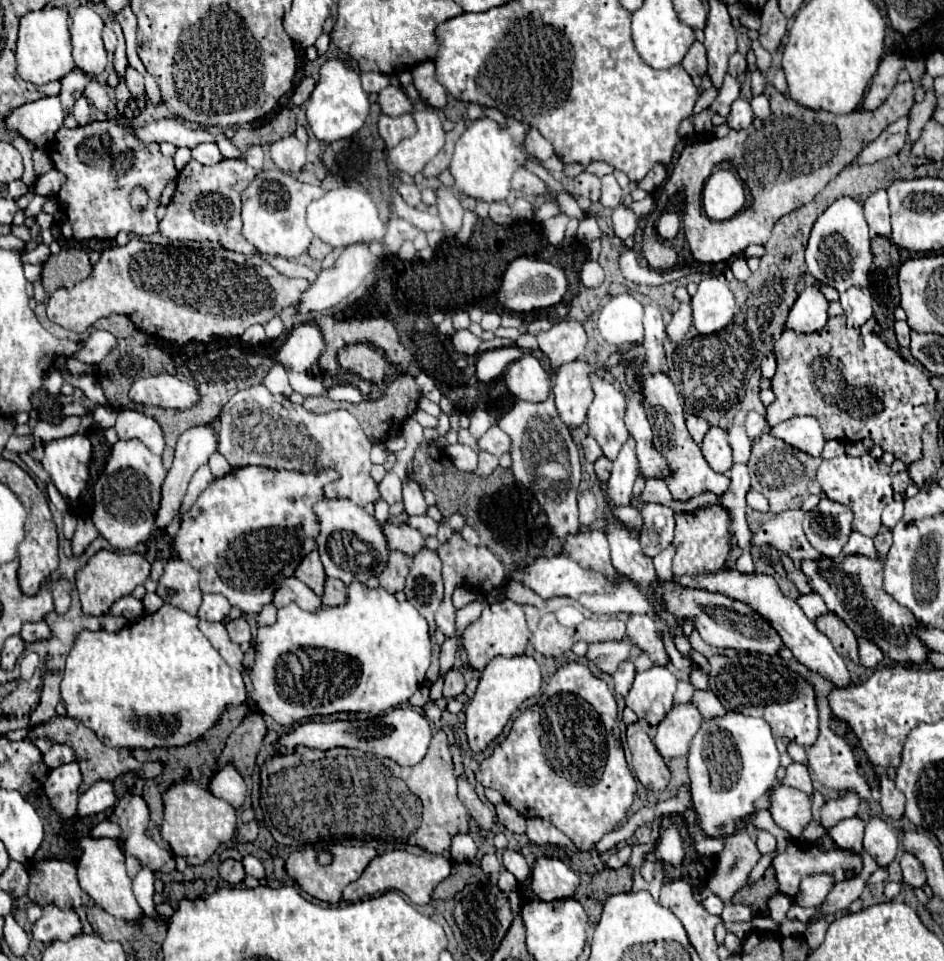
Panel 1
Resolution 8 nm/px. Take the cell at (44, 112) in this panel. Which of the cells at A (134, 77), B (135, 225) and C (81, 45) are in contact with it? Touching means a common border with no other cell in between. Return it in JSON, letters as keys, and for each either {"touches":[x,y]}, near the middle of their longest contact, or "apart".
{"A":"apart","B":{"touches":[54,136]},"C":"apart"}

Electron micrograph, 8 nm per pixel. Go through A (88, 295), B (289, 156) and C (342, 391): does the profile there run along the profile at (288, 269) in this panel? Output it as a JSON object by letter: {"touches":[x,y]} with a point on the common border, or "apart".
{"A":{"touches":[281,272]},"B":"apart","C":"apart"}

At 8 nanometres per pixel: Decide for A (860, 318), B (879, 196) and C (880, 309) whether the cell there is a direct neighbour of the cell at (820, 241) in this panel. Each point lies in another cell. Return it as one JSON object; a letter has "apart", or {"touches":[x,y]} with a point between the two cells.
{"A":{"touches":[853,286]},"B":{"touches":[866,221]},"C":{"touches":[870,264]}}

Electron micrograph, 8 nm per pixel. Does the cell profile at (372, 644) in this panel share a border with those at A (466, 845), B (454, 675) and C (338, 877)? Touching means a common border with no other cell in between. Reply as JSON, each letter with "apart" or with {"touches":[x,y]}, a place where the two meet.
{"A":"apart","B":"apart","C":"apart"}

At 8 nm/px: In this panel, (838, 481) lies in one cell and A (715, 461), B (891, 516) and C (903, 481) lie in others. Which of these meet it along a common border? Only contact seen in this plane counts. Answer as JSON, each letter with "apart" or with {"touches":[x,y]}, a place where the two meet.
{"A":"apart","B":{"touches":[882,512]},"C":{"touches":[891,483]}}

